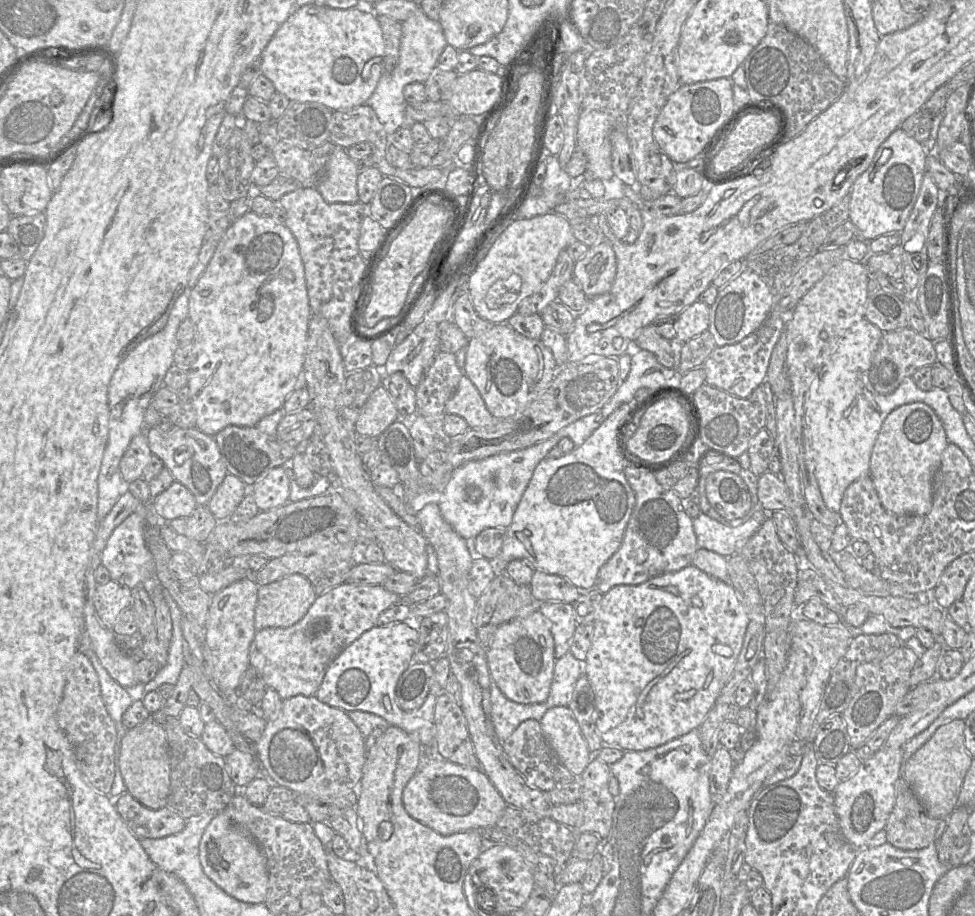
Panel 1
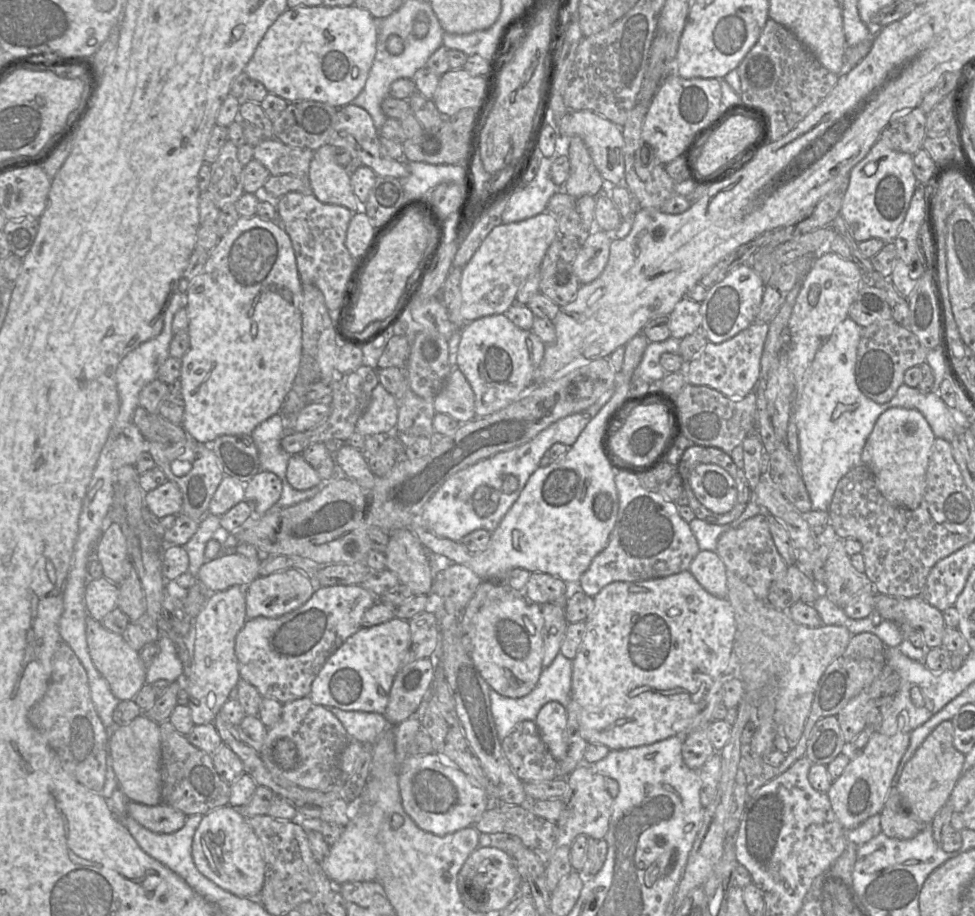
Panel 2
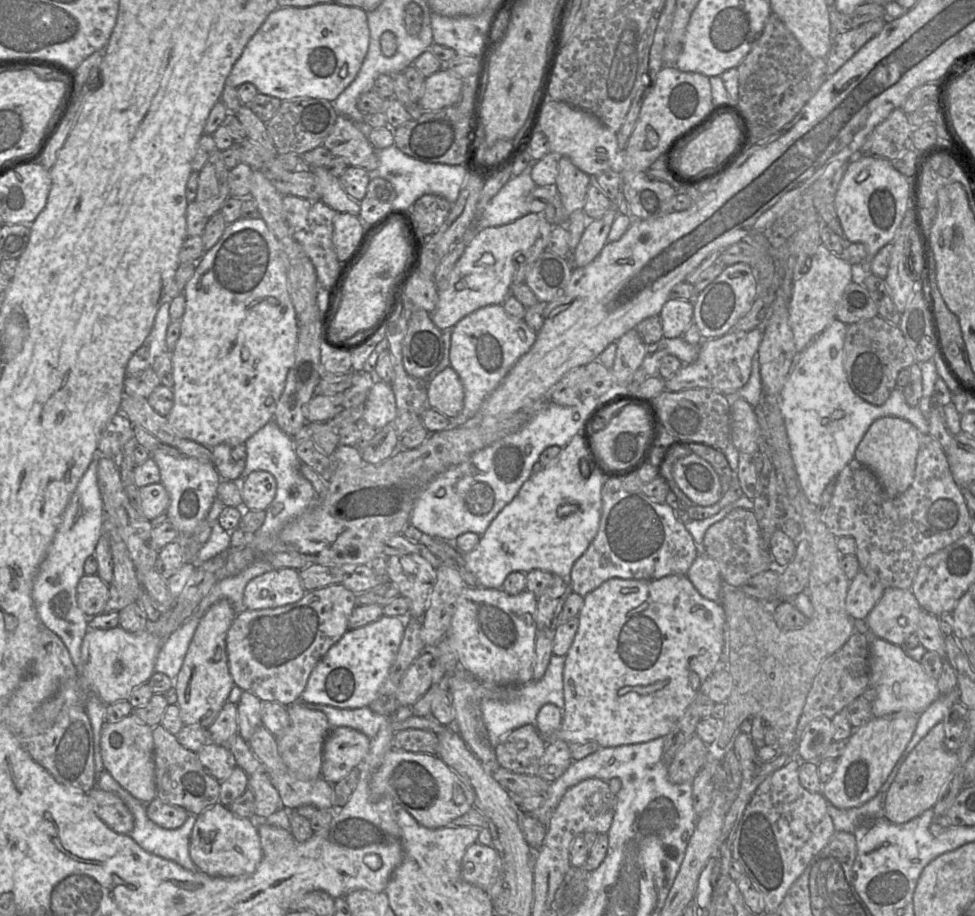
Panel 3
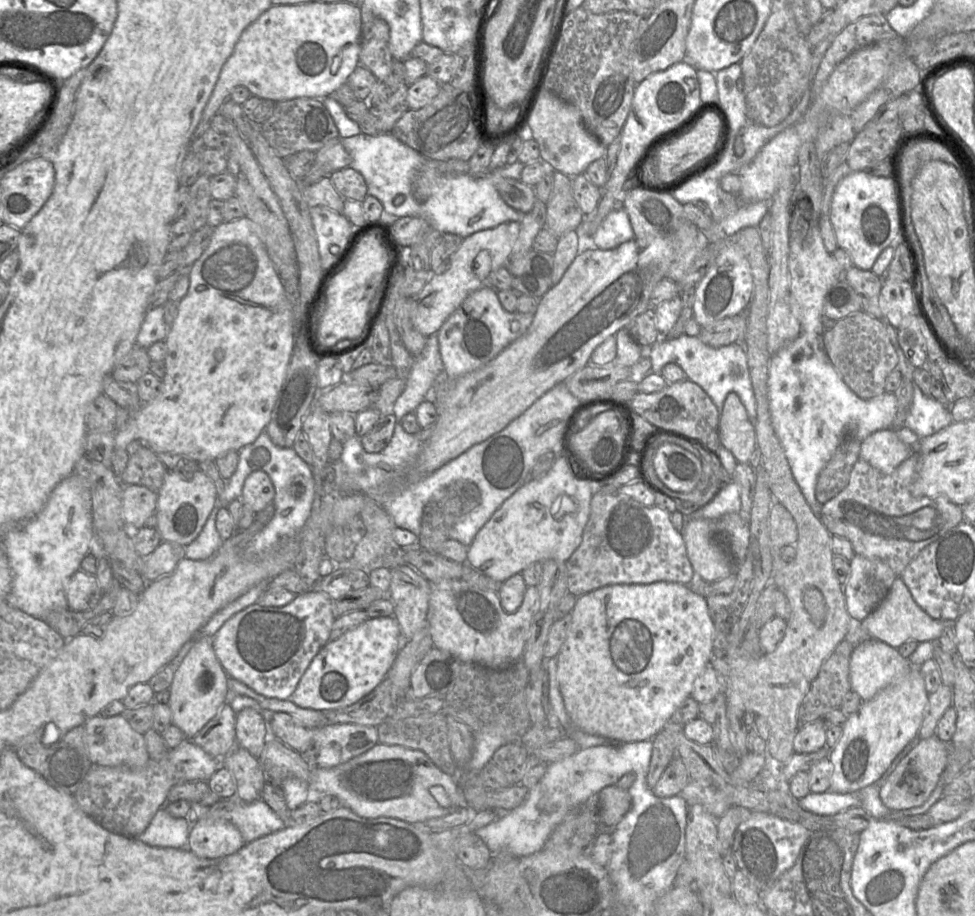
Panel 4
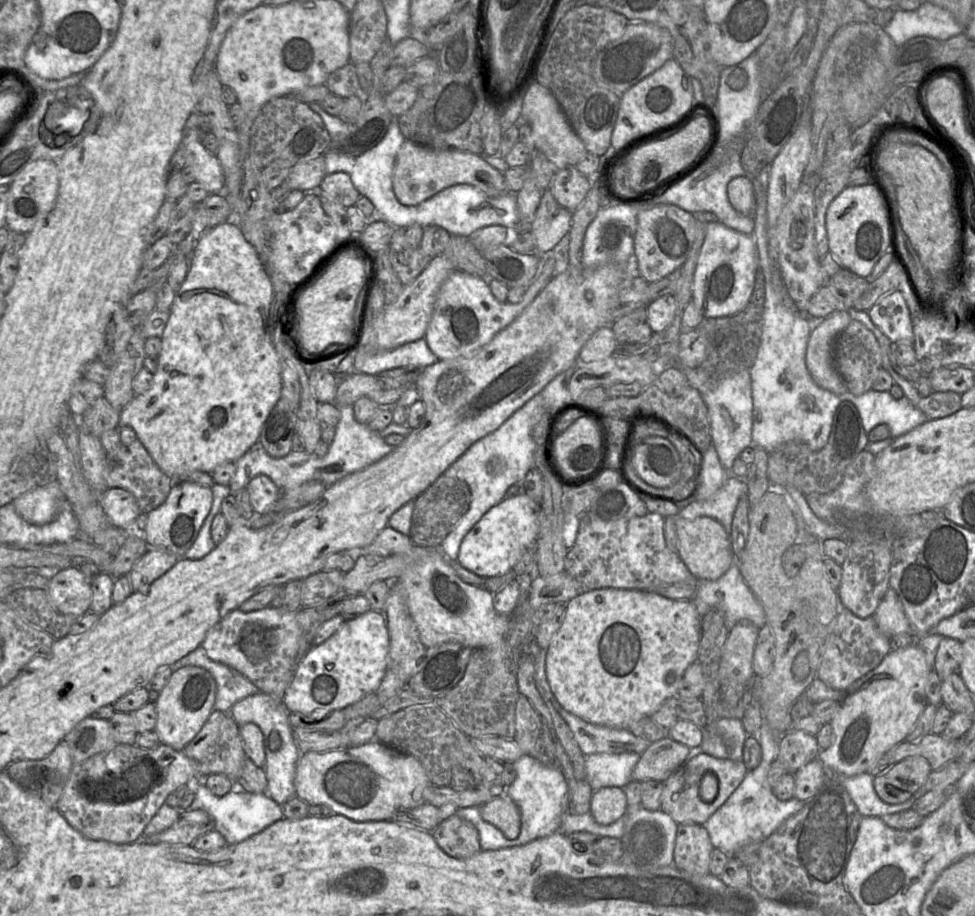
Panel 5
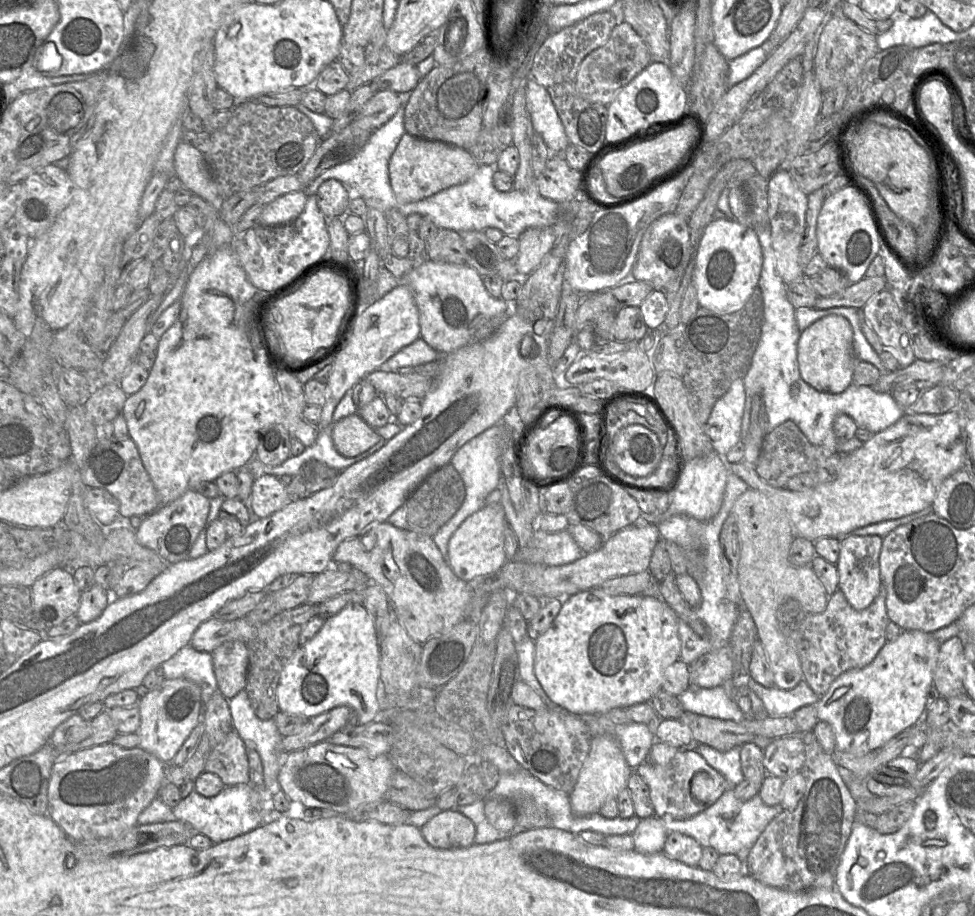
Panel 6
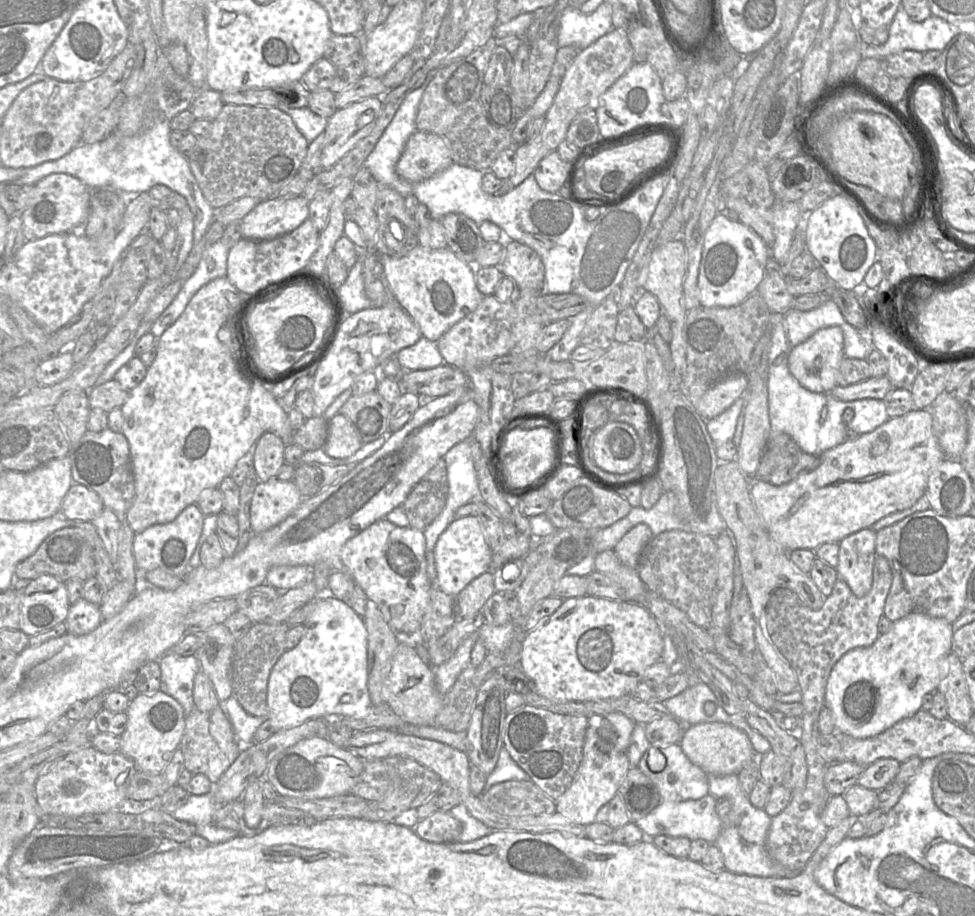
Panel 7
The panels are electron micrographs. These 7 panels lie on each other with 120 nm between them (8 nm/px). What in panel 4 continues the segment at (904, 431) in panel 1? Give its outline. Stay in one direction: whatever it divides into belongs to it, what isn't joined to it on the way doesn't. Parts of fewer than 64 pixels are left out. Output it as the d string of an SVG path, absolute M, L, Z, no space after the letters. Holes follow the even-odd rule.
M886 428L873 432L862 441L860 459L877 470L889 474L912 452L912 447L902 442L896 431Z

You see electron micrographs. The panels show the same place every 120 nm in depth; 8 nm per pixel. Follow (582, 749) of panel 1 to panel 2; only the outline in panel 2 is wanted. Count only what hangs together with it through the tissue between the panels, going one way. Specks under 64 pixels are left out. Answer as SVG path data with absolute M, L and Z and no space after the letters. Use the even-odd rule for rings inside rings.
M557 701L546 703L539 711L536 726L543 742L559 762L567 754L567 710Z

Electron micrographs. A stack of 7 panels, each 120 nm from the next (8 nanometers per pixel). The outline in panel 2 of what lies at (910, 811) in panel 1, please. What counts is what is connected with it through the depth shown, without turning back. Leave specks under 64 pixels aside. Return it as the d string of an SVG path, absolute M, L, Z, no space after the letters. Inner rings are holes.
M896 785L889 789L880 812L880 823L881 830L886 836L899 840L915 837L928 824L922 823L904 810Z

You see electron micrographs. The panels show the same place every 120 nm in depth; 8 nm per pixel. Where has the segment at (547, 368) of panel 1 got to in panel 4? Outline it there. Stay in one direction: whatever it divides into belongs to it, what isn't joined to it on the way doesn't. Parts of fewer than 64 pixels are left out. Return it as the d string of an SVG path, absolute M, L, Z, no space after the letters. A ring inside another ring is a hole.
M491 286L473 291L436 333L444 365L443 374L455 380L489 363L528 330L533 316L533 313L506 311L500 303L497 290Z

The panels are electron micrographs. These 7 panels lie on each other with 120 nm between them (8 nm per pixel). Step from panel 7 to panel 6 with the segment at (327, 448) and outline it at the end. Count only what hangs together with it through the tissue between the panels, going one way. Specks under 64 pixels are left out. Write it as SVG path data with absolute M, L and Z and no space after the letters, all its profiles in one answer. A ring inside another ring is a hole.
M357 413L348 415L334 424L332 441L344 457L352 458L364 453L383 438Z

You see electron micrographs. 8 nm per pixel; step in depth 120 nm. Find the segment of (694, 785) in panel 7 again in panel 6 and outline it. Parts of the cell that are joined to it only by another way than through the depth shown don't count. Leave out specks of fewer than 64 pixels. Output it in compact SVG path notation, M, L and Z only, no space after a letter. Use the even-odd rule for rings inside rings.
M694 747L680 748L675 756L665 765L659 765L646 759L634 771L647 783L654 806L654 815L657 817L670 816L674 819L687 819L706 810L725 791L733 789L727 779L716 769L711 767ZM701 771L707 772L714 781L714 790L706 802L696 800L691 793L693 776Z

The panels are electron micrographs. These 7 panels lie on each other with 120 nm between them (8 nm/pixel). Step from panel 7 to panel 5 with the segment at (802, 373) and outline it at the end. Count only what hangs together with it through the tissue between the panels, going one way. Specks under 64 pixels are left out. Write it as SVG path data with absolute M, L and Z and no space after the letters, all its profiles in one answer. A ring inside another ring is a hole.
M848 311L832 313L813 327L807 344L805 362L809 374L819 387L836 395L848 390L835 367L833 346L851 321Z

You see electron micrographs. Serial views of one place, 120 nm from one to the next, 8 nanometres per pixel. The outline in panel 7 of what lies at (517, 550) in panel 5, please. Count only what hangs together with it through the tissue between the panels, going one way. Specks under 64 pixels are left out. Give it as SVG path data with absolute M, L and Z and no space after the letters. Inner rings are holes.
M476 516L454 519L439 536L435 548L436 579L433 583L444 593L456 597L473 579L488 571L492 549L488 545Z

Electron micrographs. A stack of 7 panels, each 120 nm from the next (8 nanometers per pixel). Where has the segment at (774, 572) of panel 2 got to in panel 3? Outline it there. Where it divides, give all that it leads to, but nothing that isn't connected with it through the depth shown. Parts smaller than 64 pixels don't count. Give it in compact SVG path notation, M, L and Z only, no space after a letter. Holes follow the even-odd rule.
M735 508L705 532L703 551L718 565L724 584L740 587L758 573L769 570L774 561L769 546L762 538L752 510Z

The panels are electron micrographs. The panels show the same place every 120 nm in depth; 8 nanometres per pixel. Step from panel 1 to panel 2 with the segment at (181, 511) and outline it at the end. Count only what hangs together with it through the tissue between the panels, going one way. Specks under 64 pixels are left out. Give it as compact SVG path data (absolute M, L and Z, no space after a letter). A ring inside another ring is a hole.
M168 480L157 488L144 493L144 503L159 519L181 513L183 497L178 485Z

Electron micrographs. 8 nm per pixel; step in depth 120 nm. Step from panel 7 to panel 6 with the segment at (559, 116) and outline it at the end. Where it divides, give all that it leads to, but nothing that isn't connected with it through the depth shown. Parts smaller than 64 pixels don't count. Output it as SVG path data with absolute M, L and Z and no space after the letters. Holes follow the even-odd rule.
M627 22L618 23L608 41L590 52L581 62L576 76L576 90L588 102L608 106L618 92L651 63L648 48Z

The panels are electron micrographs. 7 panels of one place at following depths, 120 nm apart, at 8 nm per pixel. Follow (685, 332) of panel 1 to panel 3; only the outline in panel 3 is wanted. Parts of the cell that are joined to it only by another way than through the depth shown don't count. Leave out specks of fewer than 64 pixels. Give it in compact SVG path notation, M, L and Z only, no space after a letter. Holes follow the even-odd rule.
M669 298L659 315L665 337L682 337L686 329L694 322L694 302Z

